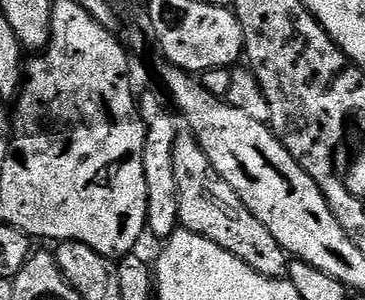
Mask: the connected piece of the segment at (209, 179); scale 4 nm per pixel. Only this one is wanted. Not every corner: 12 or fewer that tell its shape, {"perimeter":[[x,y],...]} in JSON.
{"perimeter":[[187,129],[174,141],[180,227],[262,277],[288,252]]}

